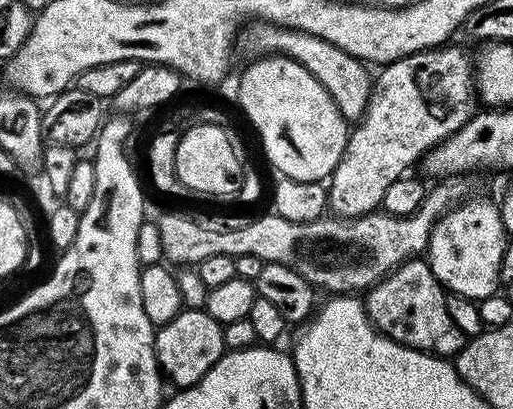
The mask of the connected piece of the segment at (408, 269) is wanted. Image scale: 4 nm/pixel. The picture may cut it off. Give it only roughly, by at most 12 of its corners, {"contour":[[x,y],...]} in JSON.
{"contour":[[427,260],[399,265],[366,293],[391,341],[455,358],[464,332]]}

